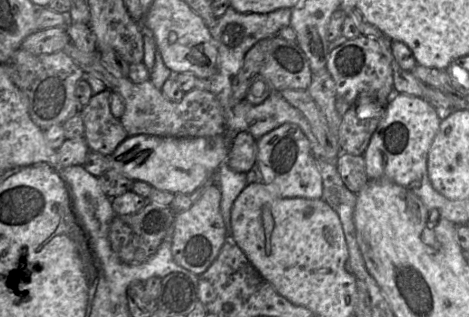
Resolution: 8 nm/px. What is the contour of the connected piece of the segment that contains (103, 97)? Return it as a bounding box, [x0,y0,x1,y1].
[79,88,128,156]

